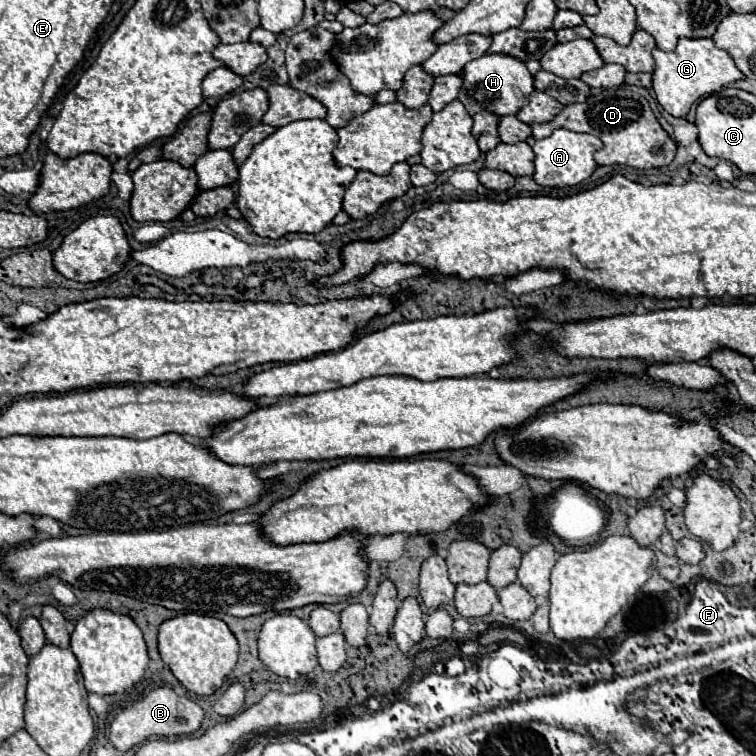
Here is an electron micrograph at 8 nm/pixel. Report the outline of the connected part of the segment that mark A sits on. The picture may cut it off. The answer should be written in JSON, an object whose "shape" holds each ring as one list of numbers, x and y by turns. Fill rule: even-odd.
{"shape":[[558,128,548,138,542,138,532,146,534,166,536,166,532,178,540,186,554,186,554,188,576,186,596,170,594,152,600,148,602,148,602,142,592,134,580,134,566,128]]}

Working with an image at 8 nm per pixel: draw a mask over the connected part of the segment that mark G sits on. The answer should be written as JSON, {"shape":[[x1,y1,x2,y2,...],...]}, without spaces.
{"shape":[[680,38,676,50,662,52,656,48,656,50,652,50,652,56,656,62,656,68,652,72,652,90,654,90,660,106,676,118,684,118,688,114,690,106,694,102,698,102,700,98,710,96,710,94,726,88,728,84,744,78,744,74,736,68,736,64,728,56,728,52,716,48,712,38,698,38,698,40]]}

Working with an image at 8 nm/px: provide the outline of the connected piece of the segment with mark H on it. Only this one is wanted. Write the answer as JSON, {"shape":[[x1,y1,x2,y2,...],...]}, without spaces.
{"shape":[[484,54,464,66,458,100,464,104,470,116,482,110,492,112,494,116,508,116,516,114,524,104,528,104,528,96,532,94,532,90,534,90,534,78,526,70,524,62,508,54]]}

